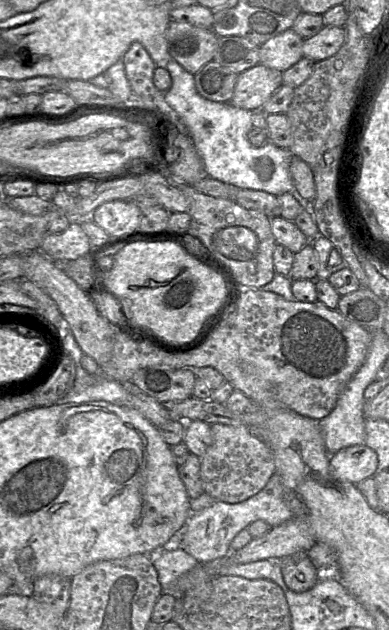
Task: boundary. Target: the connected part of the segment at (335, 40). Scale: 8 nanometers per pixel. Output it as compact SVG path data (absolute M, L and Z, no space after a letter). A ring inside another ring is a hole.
M324 26L316 35L304 39L303 57L321 61L336 54L345 41L343 26Z

